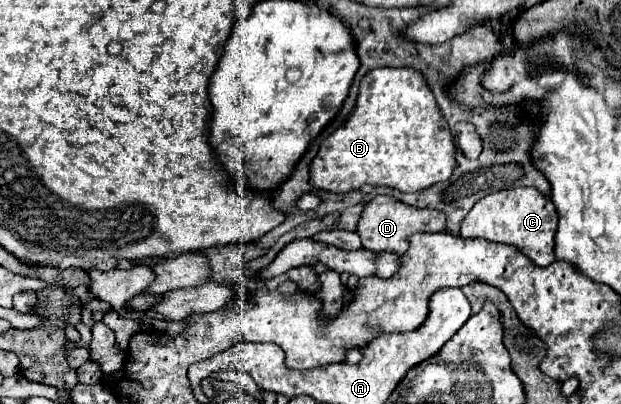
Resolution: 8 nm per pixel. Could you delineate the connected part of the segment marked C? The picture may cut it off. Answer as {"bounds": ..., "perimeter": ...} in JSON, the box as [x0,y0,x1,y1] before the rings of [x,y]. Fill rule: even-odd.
{"bounds":[460,188,558,266],"perimeter":[[[508,188],[484,196],[468,212],[460,226],[462,238],[484,238],[490,242],[504,242],[516,246],[534,264],[548,266],[554,258],[554,234],[558,214],[548,196],[542,196],[536,188]]]}

